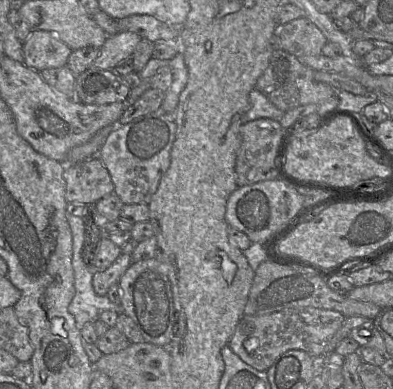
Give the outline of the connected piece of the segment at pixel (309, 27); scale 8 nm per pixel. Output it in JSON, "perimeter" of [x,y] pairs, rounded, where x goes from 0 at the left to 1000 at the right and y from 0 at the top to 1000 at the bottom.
{"perimeter":[[[774,41],[702,69],[702,121],[748,144],[814,141],[830,108],[817,77]]]}

